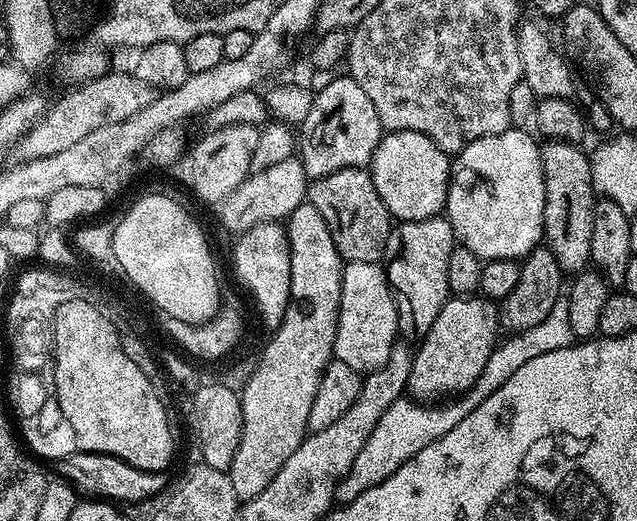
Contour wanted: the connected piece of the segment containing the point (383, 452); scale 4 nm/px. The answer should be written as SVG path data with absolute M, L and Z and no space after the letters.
M567 304L556 305L551 315L542 319L542 323L506 337L497 344L495 351L490 355L482 375L478 375L478 379L469 389L449 400L452 401L449 405L436 406L436 403L421 403L416 399L401 399L394 402L386 411L386 415L378 419L378 427L374 427L362 451L358 451L358 459L354 459L350 471L344 474L339 482L339 496L344 497L345 502L349 502L362 495L362 491L382 483L382 479L390 479L390 475L394 475L394 471L398 471L402 463L414 459L414 455L418 455L422 447L430 447L438 439L442 439L446 431L458 427L458 423L462 423L462 419L466 419L466 415L470 415L470 411L474 411L474 407L478 407L482 399L494 395L494 391L498 391L498 387L502 387L502 383L506 383L506 379L510 379L510 375L514 375L518 367L530 363L530 359L538 359L538 355L546 355L546 351L558 351L573 344L574 334Z

